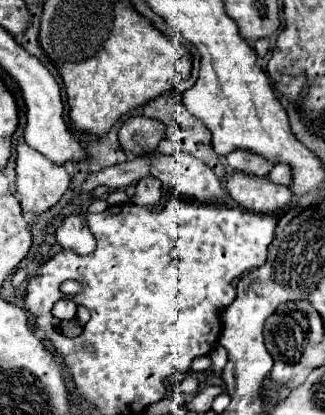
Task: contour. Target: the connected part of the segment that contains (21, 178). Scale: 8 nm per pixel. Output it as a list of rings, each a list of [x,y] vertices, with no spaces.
[[[20,141],[16,147],[18,159],[16,159],[16,191],[20,195],[20,205],[24,213],[42,213],[56,205],[64,191],[70,185],[70,173],[66,171],[66,165],[56,165],[36,149],[32,149],[28,143]]]

